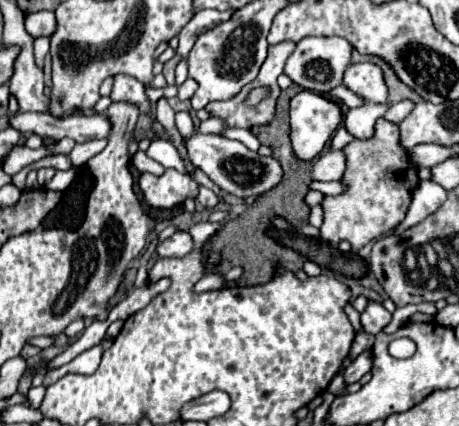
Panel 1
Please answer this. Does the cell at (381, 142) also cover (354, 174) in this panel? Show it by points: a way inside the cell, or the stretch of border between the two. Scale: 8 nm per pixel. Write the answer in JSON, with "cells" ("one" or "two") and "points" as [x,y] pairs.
{"cells":"one","points":[[370,160]]}

